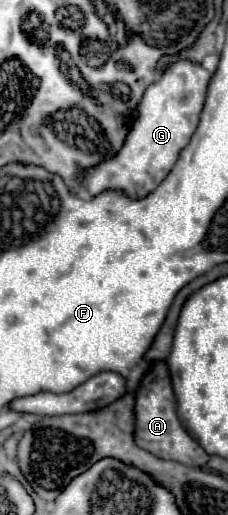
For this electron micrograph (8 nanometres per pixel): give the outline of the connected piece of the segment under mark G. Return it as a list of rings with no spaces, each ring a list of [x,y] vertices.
[[[182,61],[174,63],[160,81],[152,83],[136,109],[136,121],[132,121],[124,149],[112,161],[104,161],[104,165],[88,169],[86,189],[90,195],[96,197],[104,191],[122,191],[130,199],[144,199],[150,195],[172,171],[180,151],[188,145],[196,131],[210,79],[212,75],[202,65]]]

